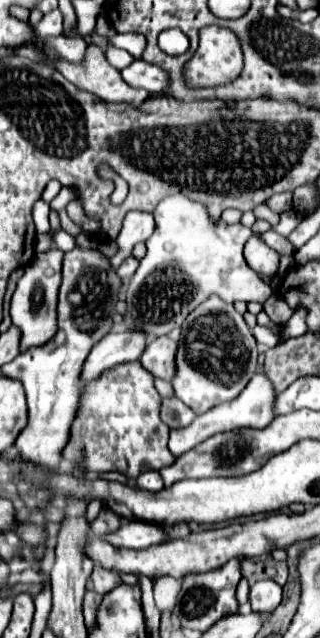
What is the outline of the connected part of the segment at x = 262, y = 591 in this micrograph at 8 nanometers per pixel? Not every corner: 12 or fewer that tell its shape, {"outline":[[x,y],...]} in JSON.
{"outline":[[271,579],[251,585],[255,613],[271,613],[281,603],[281,585]]}

